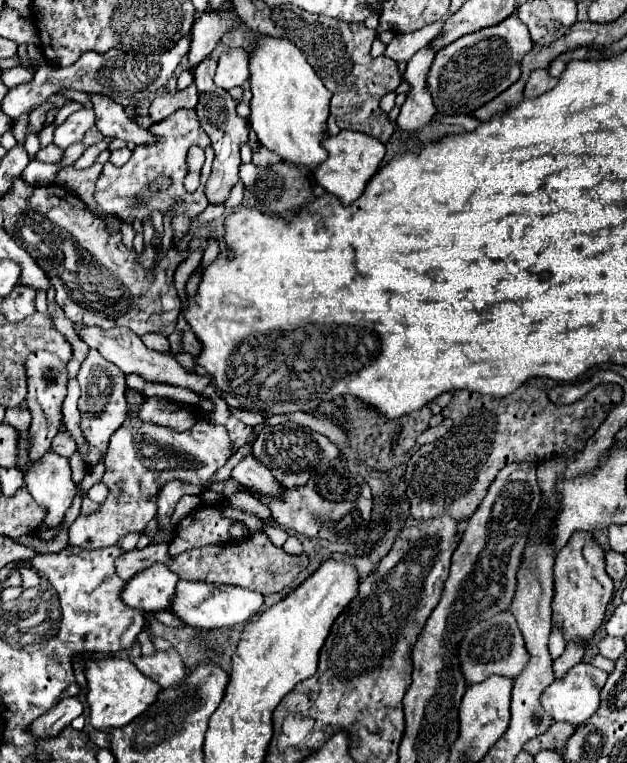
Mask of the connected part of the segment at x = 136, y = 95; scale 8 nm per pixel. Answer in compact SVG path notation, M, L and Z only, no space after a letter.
M189 34L185 38L181 38L181 42L177 42L177 46L173 46L173 50L167 50L165 54L151 54L151 56L143 56L143 54L135 54L135 52L123 54L123 50L113 48L113 50L107 50L105 54L97 54L93 50L85 52L71 66L43 64L37 68L31 82L19 84L9 90L9 94L1 102L1 108L7 116L17 120L21 114L29 114L33 108L41 106L41 102L45 102L51 94L57 94L59 90L65 90L65 88L79 90L85 94L103 94L103 96L113 98L121 106L137 104L137 102L145 100L147 96L155 94L161 86L165 86L165 82L173 76L173 70L179 66L181 58L187 52L189 52Z

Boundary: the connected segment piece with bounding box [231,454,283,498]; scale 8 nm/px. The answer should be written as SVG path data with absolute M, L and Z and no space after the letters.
M251 454L233 468L231 476L235 480L239 480L241 486L245 486L245 490L255 492L257 496L281 498L281 494L283 494L281 492L281 486L271 476L271 472L263 464L259 464Z

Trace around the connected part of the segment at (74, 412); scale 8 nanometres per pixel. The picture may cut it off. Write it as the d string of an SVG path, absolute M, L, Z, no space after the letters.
M69 380L67 386L67 398L63 402L63 424L67 428L67 432L73 436L79 454L87 454L89 446L85 442L85 436L81 434L81 426L79 426L79 410L77 410L77 400L79 400L79 384L77 380Z

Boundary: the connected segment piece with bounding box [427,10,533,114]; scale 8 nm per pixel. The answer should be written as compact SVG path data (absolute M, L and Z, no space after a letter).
M517 10L501 24L461 36L457 42L445 46L429 70L427 90L433 96L435 108L441 114L469 114L471 110L493 100L505 88L519 80L519 62L533 48L529 30L517 20Z

